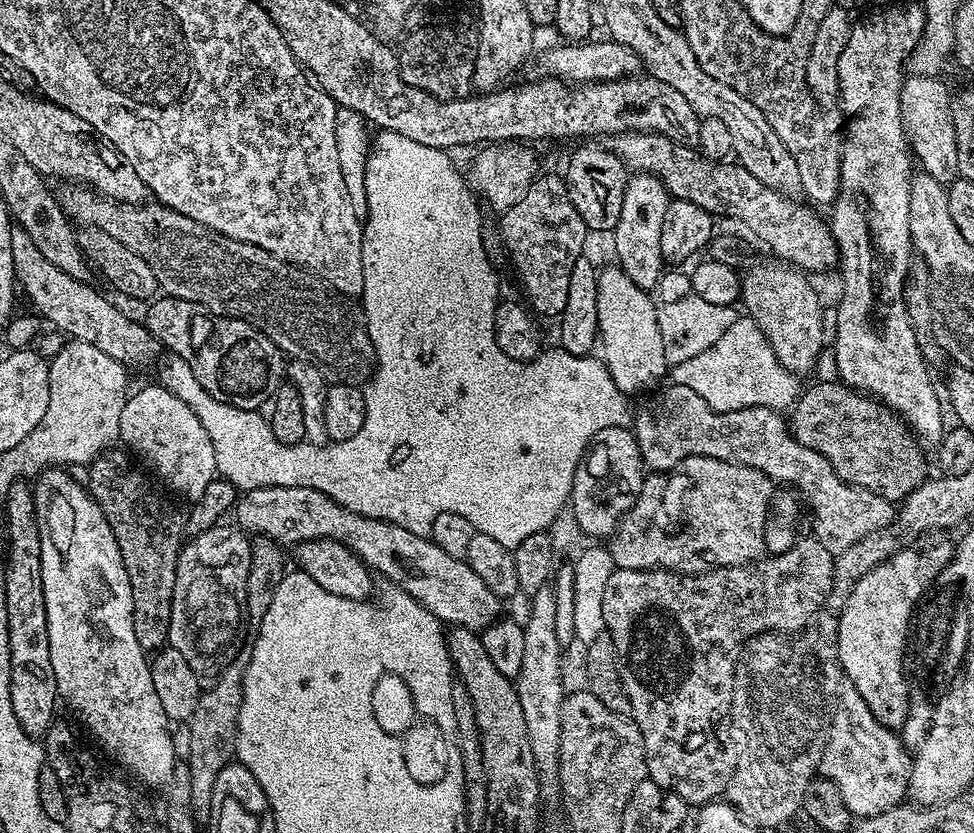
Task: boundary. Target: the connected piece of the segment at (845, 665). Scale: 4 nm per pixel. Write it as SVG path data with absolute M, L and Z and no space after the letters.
M943 531L931 532L926 536L921 537L920 540L914 541L908 548L898 550L894 555L878 566L874 566L870 572L853 586L848 600L846 600L845 608L840 614L840 622L838 624L838 658L840 665L844 671L847 683L854 690L858 690L858 694L862 694L862 702L866 702L866 706L870 706L870 714L874 714L874 718L878 718L878 722L882 722L882 726L893 730L903 729L904 724L908 721L908 677L906 675L906 649L910 639L910 629L914 623L914 613L920 599L925 596L928 589L932 587L933 582L938 578L938 574L946 567L952 560L954 551L954 540L951 540L950 535Z

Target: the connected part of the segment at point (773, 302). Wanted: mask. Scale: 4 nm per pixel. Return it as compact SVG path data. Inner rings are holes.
M783 263L756 264L742 276L740 294L743 311L762 330L770 342L778 362L786 370L803 374L820 360L824 348L824 312L820 309L820 296L805 273Z

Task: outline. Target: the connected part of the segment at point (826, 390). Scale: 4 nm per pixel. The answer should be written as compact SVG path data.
M843 382L835 383L805 387L797 395L796 403L790 409L792 436L802 446L822 454L826 462L830 462L838 478L842 478L847 484L865 488L893 502L904 501L916 487L929 479L928 464L924 461L925 449L912 435L908 425L891 408L865 393L849 388Z

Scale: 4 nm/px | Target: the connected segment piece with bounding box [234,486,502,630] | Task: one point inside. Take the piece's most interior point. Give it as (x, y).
(285, 515)

